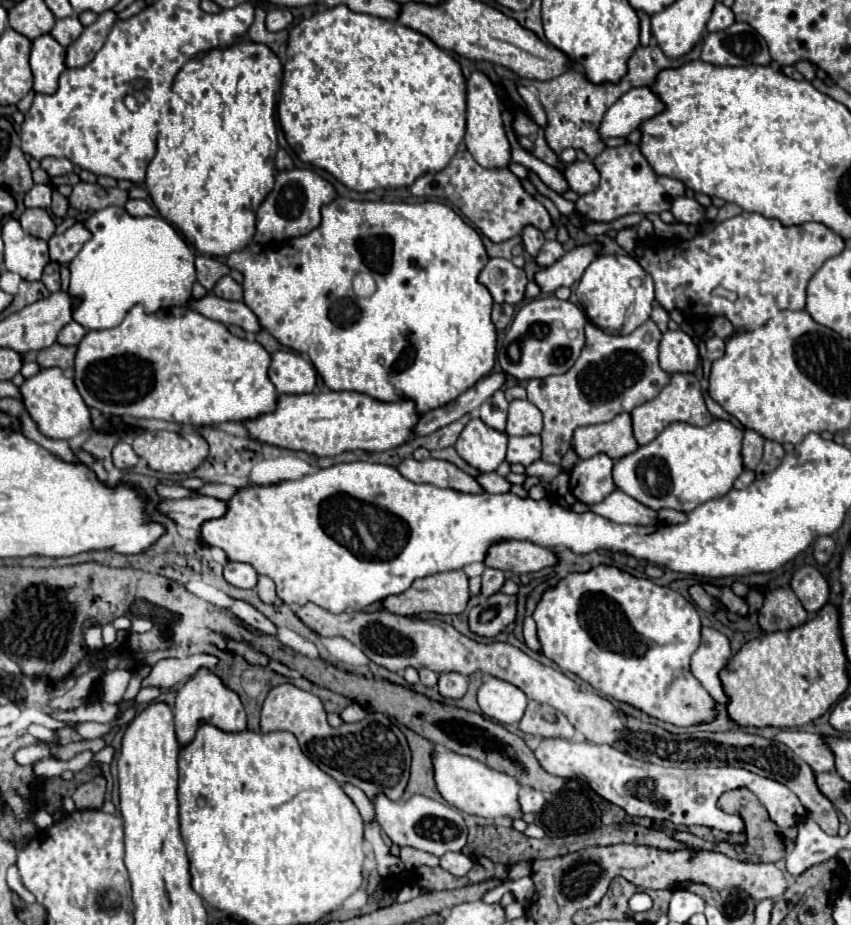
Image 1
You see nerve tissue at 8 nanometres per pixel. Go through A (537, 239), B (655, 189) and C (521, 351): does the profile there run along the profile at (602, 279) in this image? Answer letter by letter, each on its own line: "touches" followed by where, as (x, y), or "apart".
A: apart
B: apart
C: touches (584, 312)

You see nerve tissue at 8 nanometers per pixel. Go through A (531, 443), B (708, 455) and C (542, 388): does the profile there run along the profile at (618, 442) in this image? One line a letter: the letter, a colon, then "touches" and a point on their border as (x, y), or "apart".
A: apart
B: touches (626, 455)
C: touches (595, 424)

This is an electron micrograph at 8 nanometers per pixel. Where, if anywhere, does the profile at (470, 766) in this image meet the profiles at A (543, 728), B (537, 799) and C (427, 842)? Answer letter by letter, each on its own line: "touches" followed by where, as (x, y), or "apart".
A: apart
B: touches (521, 808)
C: touches (455, 807)

